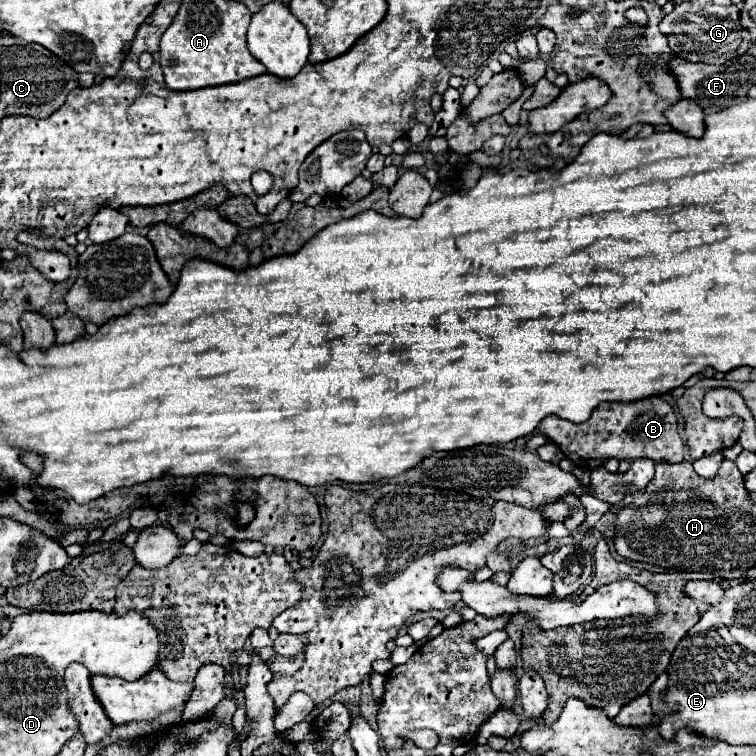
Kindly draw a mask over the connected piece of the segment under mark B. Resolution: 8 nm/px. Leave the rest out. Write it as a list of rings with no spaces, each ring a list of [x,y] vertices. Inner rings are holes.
[[[648,397],[632,403],[600,403],[584,423],[572,423],[550,415],[540,423],[538,431],[556,443],[574,465],[588,471],[602,467],[612,457],[628,463],[642,457],[654,463],[680,463],[684,459],[684,443],[678,433],[676,415],[662,397]]]

